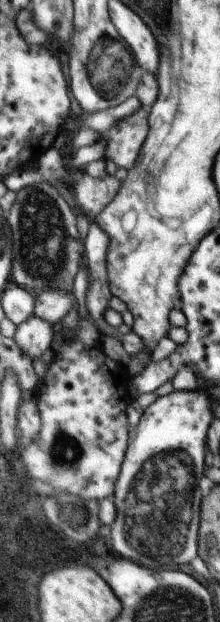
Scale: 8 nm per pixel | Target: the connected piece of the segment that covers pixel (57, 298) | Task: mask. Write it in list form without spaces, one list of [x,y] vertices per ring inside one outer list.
[[[64,291],[40,293],[35,298],[33,315],[53,325],[58,324],[74,307],[74,300],[74,295]]]

